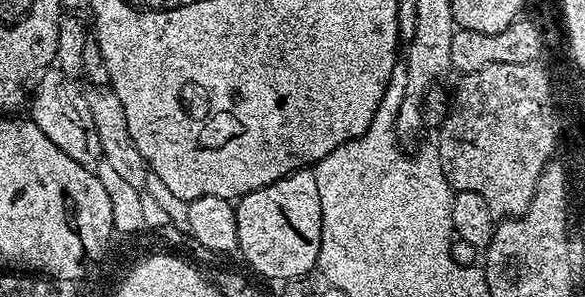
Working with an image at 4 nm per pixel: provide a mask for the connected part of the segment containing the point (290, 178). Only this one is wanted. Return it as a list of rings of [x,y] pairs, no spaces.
[[[314,170],[294,171],[238,200],[233,235],[243,259],[267,279],[302,279],[316,270],[321,249],[321,197]]]

